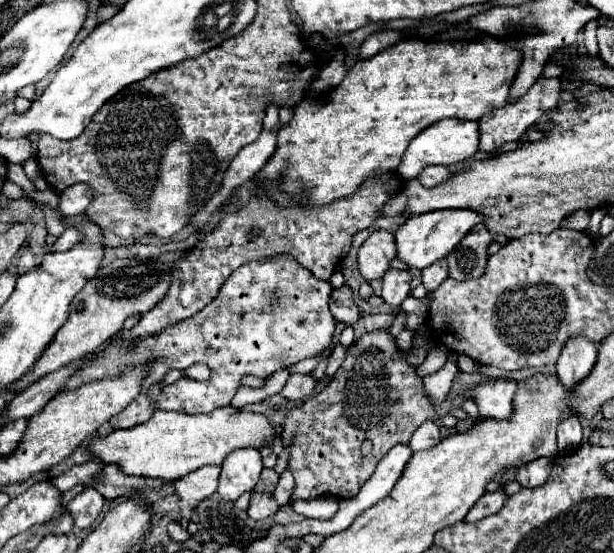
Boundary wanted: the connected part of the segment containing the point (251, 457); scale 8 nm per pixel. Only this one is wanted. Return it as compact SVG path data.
M253 447L233 451L223 463L219 477L219 497L221 499L239 499L243 493L251 491L263 471L263 461L259 451Z

